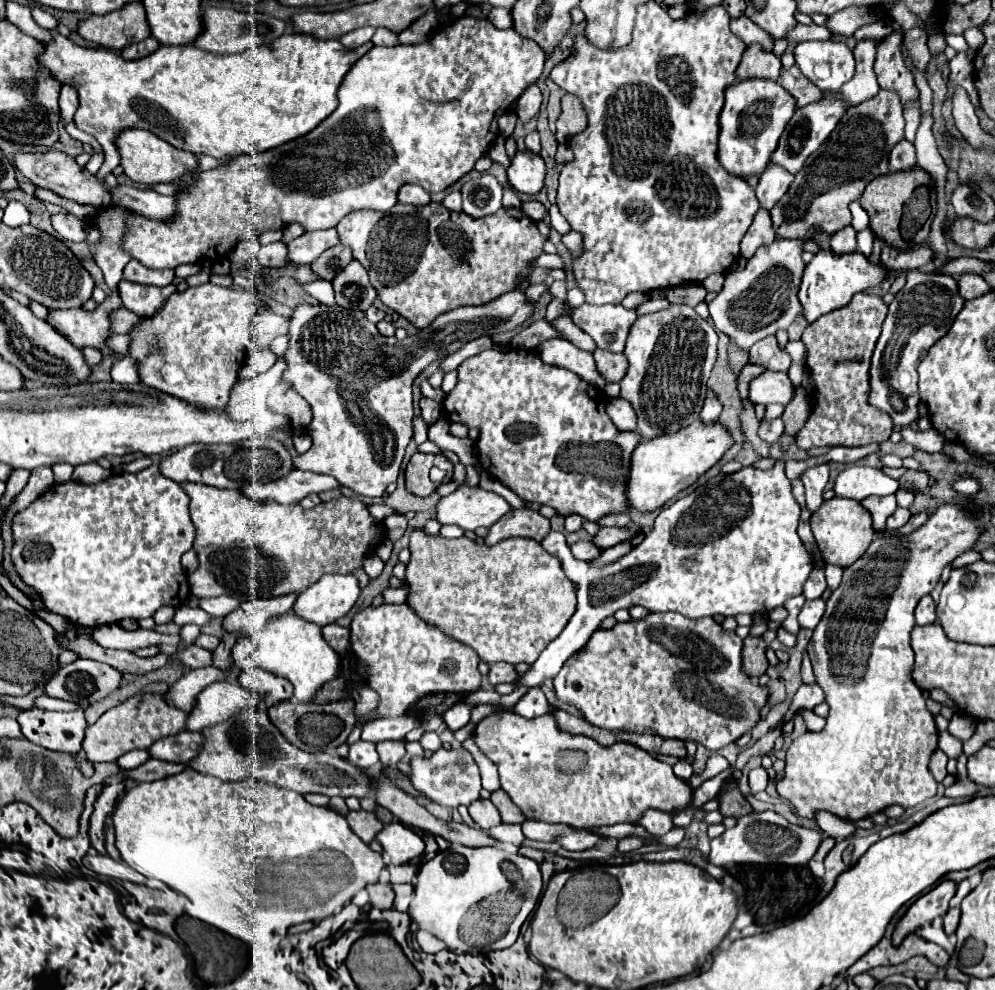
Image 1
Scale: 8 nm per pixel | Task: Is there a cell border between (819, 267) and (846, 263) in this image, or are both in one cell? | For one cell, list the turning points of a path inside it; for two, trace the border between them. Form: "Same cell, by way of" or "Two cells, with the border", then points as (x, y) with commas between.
Same cell, by way of (834, 272)

